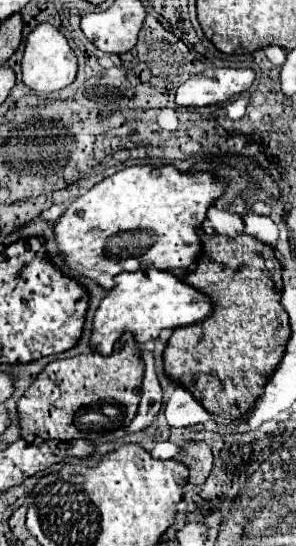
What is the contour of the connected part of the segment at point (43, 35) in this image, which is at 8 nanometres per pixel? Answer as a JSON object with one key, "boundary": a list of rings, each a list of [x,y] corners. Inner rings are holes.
{"boundary":[[[41,23],[31,31],[31,35],[27,37],[21,67],[23,67],[23,83],[39,93],[63,89],[71,85],[77,77],[77,57],[69,47],[67,39],[63,37],[63,33],[59,33],[51,23]]]}

